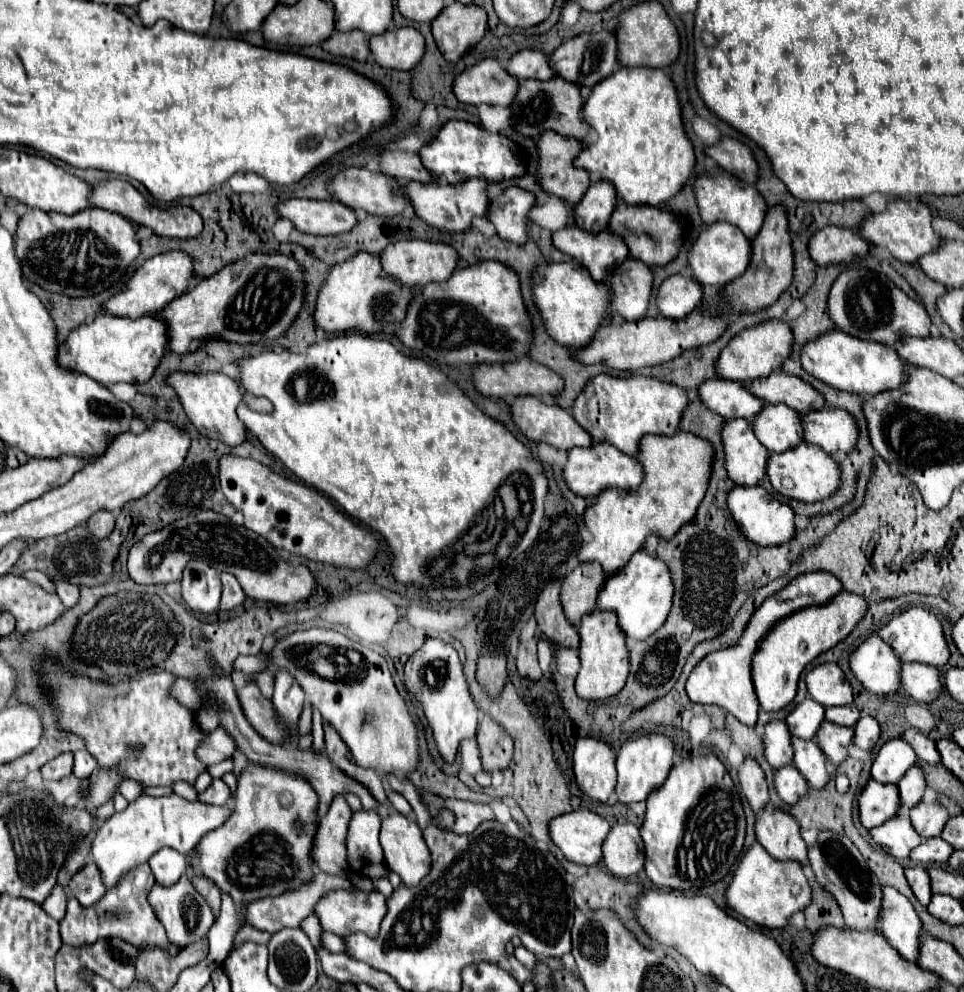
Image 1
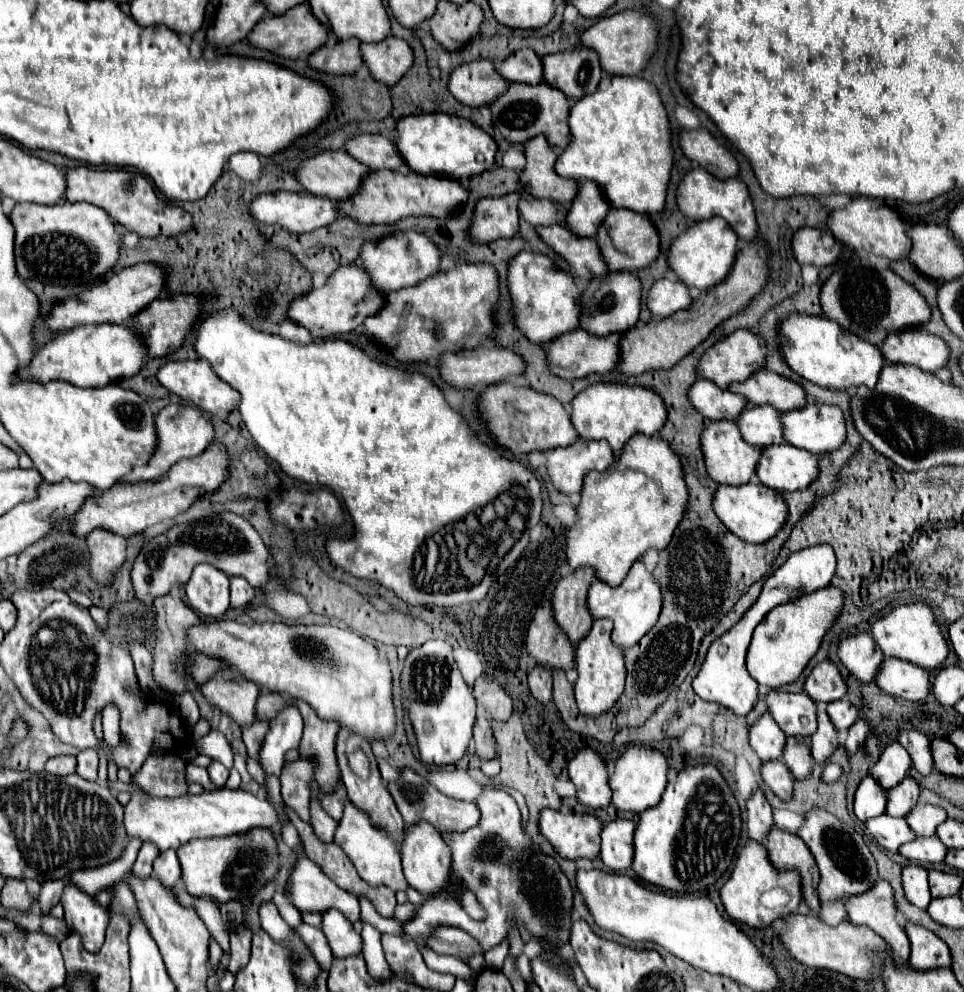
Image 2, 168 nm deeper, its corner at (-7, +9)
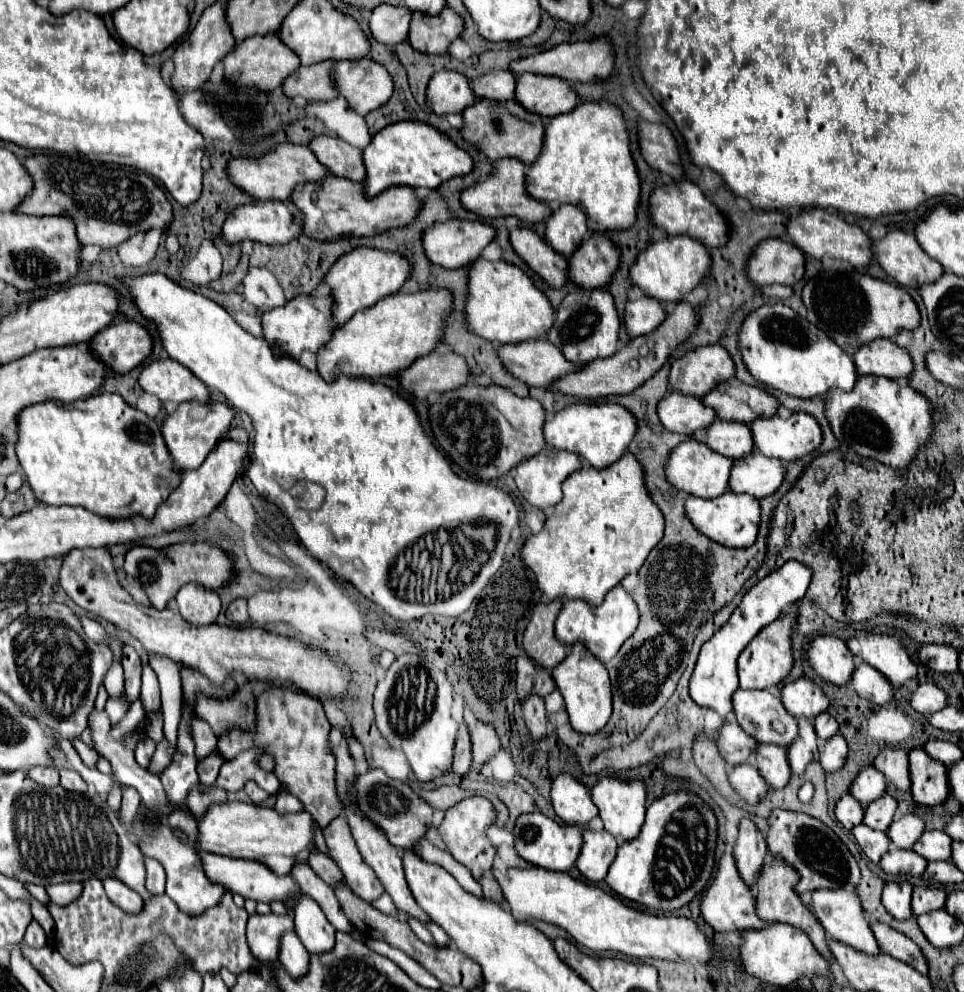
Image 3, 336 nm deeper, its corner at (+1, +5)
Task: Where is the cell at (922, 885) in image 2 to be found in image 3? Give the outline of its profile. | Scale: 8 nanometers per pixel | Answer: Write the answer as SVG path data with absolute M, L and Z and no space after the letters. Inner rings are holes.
M907 882L885 884L881 904L897 920L911 918L913 916L911 914L911 884L907 884Z

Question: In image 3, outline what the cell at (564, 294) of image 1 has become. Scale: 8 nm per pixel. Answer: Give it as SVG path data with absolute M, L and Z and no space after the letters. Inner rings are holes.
M479 256L477 260L469 262L467 274L467 300L463 304L465 326L475 336L483 340L531 340L539 338L539 334L547 332L553 326L555 312L545 298L545 294L533 286L523 270L503 260L491 262Z

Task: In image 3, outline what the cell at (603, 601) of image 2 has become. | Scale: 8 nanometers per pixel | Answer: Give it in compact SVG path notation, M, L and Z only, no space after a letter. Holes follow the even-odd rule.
M619 584L611 592L607 592L605 600L597 608L591 608L583 600L565 600L563 608L555 620L555 636L557 636L557 640L561 640L567 646L581 642L599 662L607 664L617 654L621 644L635 632L635 628L639 624L637 618L639 618L637 604Z

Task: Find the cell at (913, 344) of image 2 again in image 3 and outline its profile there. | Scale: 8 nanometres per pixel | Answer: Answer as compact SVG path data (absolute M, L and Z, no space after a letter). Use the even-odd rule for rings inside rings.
M873 340L863 344L855 354L853 362L857 374L873 374L885 378L907 378L913 370L911 356L905 348L893 344L891 340Z

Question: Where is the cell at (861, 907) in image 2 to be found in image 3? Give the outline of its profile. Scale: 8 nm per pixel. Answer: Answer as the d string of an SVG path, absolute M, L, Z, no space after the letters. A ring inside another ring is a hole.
M837 888L837 890L817 890L817 892L811 892L811 912L815 914L815 918L819 920L819 924L825 928L825 932L859 950L859 952L865 952L865 954L879 954L879 946L877 946L877 940L875 936L871 934L871 928L867 924L867 920L863 918L863 908L861 908L861 902L857 898L857 894L853 890L843 890L843 888Z

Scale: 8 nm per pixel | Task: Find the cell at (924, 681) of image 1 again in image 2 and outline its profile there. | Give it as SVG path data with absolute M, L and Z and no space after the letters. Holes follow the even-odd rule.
M885 658L875 684L893 696L899 696L903 700L925 700L931 692L931 676L925 672L925 668L917 668L915 664L909 664L905 660L897 658Z

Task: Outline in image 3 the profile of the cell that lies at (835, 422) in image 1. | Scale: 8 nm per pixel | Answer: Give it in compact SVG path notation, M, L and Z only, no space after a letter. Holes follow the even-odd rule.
M795 412L791 414L787 420L773 416L773 418L757 418L753 420L753 424L749 426L753 432L753 446L757 452L761 452L763 456L769 458L779 458L783 462L791 462L791 460L799 460L805 454L813 452L819 444L821 444L821 428L817 424L817 420L805 412Z

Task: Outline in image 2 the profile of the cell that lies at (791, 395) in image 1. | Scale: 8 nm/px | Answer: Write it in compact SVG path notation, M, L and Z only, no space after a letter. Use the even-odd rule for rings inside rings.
M765 368L749 376L745 382L731 384L729 390L743 394L749 404L771 404L781 412L803 408L807 402L807 392L799 382Z

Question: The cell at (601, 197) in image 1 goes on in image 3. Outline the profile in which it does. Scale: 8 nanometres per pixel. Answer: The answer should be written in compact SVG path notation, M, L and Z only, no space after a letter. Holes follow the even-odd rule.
M563 204L551 212L545 224L545 242L561 256L569 258L587 236L585 214L571 204Z

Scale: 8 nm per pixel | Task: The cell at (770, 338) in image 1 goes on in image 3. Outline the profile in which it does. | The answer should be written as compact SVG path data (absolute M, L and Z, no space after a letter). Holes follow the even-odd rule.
M719 344L701 346L673 360L669 386L675 392L703 398L717 384L735 378L733 360Z

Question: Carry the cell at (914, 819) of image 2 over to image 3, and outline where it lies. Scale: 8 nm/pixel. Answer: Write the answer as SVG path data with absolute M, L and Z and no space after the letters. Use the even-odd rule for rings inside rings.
M907 814L907 816L891 822L887 836L897 848L909 850L917 842L917 838L923 834L923 830L925 830L923 820L915 814Z

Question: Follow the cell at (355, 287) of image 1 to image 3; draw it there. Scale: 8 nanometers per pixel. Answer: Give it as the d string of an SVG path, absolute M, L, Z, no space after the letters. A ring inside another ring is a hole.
M297 296L291 302L287 302L281 308L273 308L263 312L261 326L263 326L263 338L269 342L269 346L281 350L281 354L289 358L299 358L303 350L317 352L323 344L329 342L335 326L333 326L333 302L329 296Z

